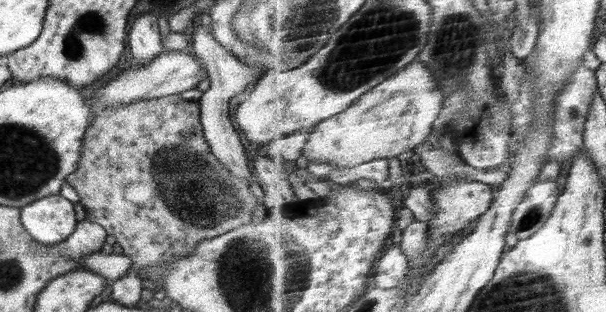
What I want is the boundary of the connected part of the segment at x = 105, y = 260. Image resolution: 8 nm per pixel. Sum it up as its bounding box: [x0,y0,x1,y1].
[80,249,132,282]

